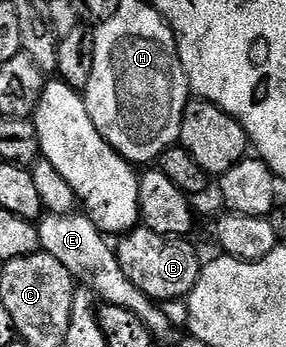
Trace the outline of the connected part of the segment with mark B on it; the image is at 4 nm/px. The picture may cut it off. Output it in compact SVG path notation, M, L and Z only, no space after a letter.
M144 226L125 233L117 241L116 251L120 270L124 270L128 282L143 292L149 300L178 300L190 295L196 286L196 278L202 273L203 261L198 260L198 252L190 245L189 239L180 236L161 236Z

